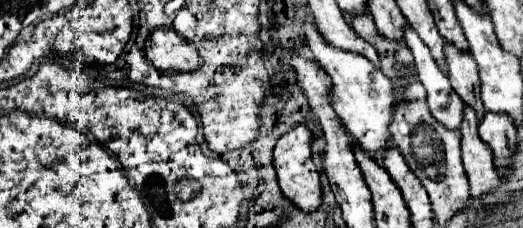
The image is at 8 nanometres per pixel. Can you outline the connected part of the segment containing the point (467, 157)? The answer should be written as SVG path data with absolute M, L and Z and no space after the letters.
M464 107L462 121L462 159L464 169L470 179L470 193L474 199L484 197L486 193L496 191L500 179L492 165L492 151L478 135L478 121L470 107Z

